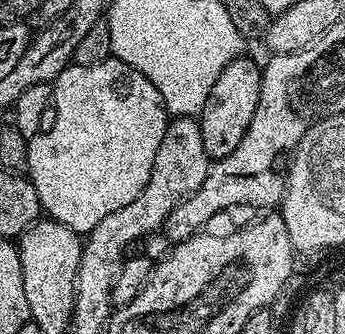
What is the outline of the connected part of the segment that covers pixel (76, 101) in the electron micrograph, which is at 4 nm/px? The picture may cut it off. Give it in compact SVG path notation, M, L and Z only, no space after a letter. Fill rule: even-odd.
M115 57L89 67L68 66L54 80L52 107L54 114L50 126L28 140L26 175L38 193L38 201L47 218L57 219L71 231L87 233L98 225L98 221L102 221L102 217L130 205L130 201L146 189L146 181L150 181L154 157L158 153L158 145L162 145L170 116L151 81Z

